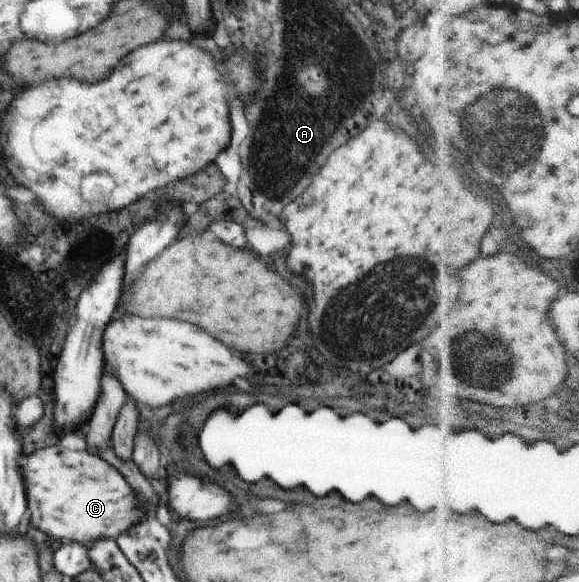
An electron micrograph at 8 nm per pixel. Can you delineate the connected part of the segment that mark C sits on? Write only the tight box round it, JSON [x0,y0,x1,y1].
[20,445,145,546]

